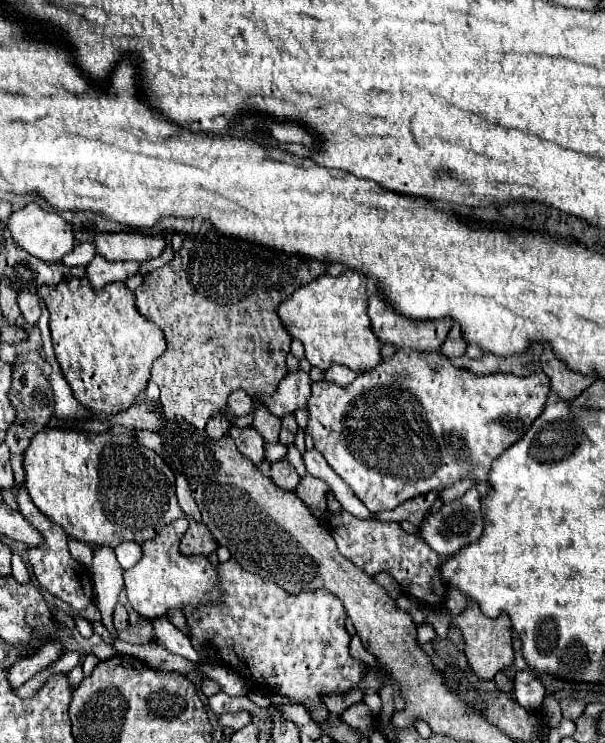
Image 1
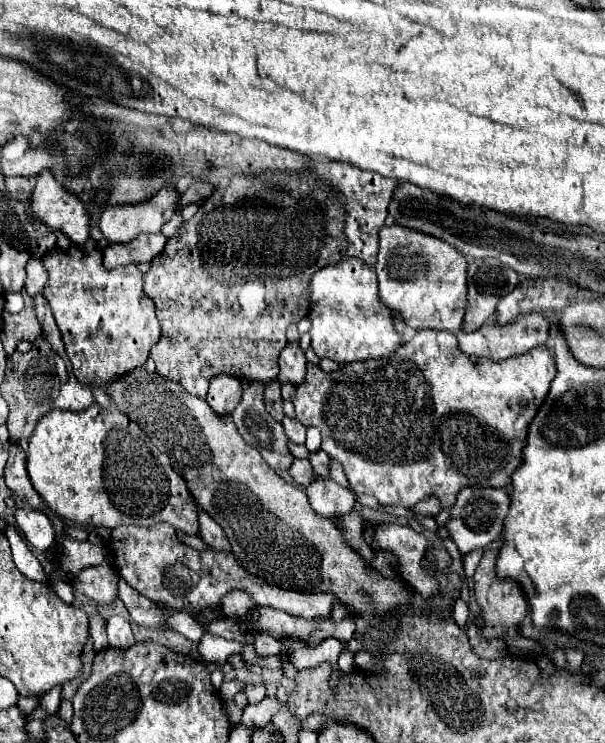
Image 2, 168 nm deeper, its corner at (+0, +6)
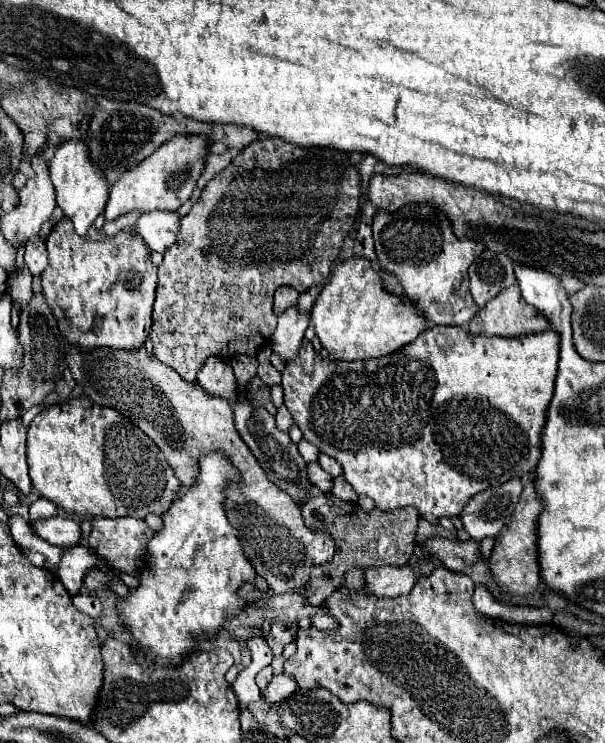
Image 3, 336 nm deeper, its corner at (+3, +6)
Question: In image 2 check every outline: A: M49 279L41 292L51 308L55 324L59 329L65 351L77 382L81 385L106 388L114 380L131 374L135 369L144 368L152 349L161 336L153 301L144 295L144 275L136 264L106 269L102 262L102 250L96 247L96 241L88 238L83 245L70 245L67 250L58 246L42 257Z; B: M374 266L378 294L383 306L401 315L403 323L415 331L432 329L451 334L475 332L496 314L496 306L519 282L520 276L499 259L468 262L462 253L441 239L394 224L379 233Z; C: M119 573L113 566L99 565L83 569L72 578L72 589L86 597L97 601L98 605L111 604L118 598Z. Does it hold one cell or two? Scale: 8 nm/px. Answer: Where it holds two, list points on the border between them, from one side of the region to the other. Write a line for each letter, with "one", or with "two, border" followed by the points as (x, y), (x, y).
A: one
B: two, border (468, 262), (465, 271), (466, 305), (460, 331)
C: one

